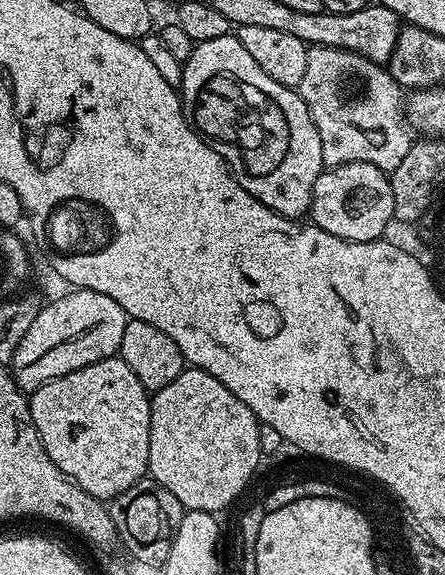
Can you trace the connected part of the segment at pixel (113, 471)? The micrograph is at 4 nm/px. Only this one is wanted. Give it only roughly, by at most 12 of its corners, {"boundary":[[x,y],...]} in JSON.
{"boundary":[[118,356],[29,393],[44,450],[109,502],[148,472],[150,398]]}

